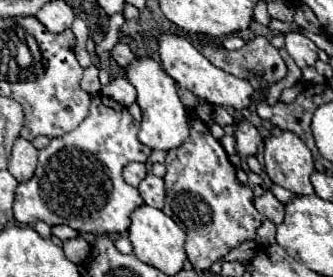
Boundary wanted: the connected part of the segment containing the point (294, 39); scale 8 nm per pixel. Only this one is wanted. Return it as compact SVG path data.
M295 31L287 33L285 35L285 49L301 69L307 67L307 65L315 65L315 61L317 61L315 43L301 33L295 33Z

